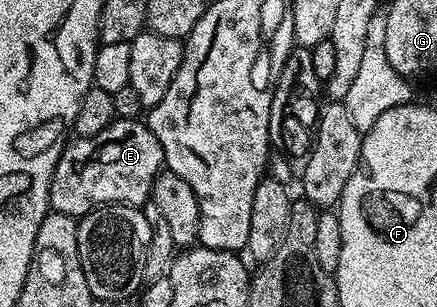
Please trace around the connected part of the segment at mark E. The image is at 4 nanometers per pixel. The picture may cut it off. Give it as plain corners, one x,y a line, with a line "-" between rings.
134,117
118,118
96,137
75,137
64,144
49,187
50,208
54,212
78,219
85,216
90,209
97,209
101,205
142,207
150,202
153,183
164,169
163,148
157,135
153,135
153,131
147,126
146,120

